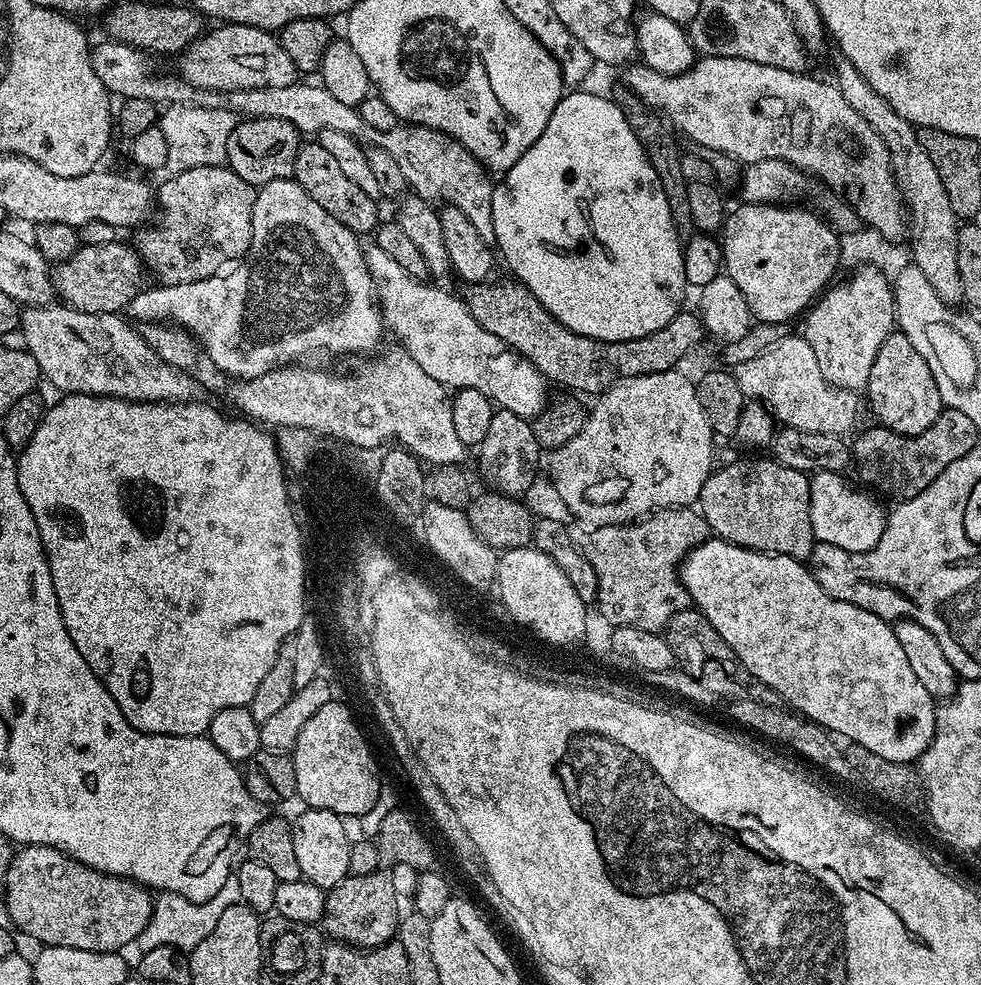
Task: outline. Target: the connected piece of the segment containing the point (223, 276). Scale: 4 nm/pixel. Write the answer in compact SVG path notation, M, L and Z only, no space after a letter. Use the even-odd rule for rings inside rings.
M295 178L275 180L269 184L259 185L256 201L252 207L252 241L250 242L250 250L243 260L217 275L202 278L198 282L165 284L155 286L156 288L145 286L128 303L126 312L133 321L171 322L184 328L185 331L191 332L192 339L208 356L211 367L218 369L228 378L249 380L269 372L271 368L295 365L297 362L303 361L300 360L303 356L312 356L315 352L329 352L332 356L352 356L355 352L372 354L381 347L380 339L383 338L384 334L386 336L386 325L378 303L378 285L366 266L364 248L362 243L360 244L360 240L361 237L357 233L351 232L346 226L342 226L342 222L338 222L338 218L326 214L326 210L322 210L322 206L318 206L318 202L314 202L314 198L310 198L310 194L306 194L306 190Z

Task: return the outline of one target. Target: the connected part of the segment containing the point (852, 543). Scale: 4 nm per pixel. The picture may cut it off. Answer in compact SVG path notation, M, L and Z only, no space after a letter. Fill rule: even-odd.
M839 472L811 473L810 522L819 543L842 546L842 550L851 552L865 552L876 548L882 538L886 508L879 504L875 495L867 496L863 487L855 488L846 477Z

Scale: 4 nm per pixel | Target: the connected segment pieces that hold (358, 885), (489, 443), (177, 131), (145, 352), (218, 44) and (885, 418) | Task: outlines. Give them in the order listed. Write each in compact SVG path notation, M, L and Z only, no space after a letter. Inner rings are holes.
M377 870L365 876L345 876L338 886L327 889L324 897L322 928L333 941L361 950L378 950L398 932L398 897L391 875ZM332 935L332 936L331 936Z
M505 408L493 411L489 429L478 446L478 458L484 476L492 480L491 487L507 496L519 497L531 486L538 468L542 449L534 436L532 423L527 417Z
M192 104L167 105L158 120L158 125L166 139L168 149L165 167L169 173L175 174L182 170L190 170L195 166L220 165L227 161L226 144L229 142L230 132L238 123L237 113L226 107L194 107Z
M53 302L50 304L37 304L35 306L25 307L20 313L18 332L19 334L21 333L24 335L24 341L22 341L23 347L30 355L32 355L34 362L38 362L41 377L43 377L45 381L49 380L49 382L57 388L57 393L75 394L81 392L87 396L109 396L110 398L118 398L119 400L147 400L149 402L167 402L169 404L183 404L185 402L195 401L197 397L199 397L196 395L198 395L199 392L202 392L201 385L198 383L196 377L193 376L191 372L178 370L174 366L170 366L169 364L164 363L163 360L157 358L155 350L145 342L143 335L141 335L139 331L135 332L131 326L133 327L123 315L114 312L90 314L89 312L83 312L82 310L74 310L60 302Z
M229 24L205 31L189 48L179 53L178 75L190 86L211 92L233 92L251 88L273 88L297 83L298 73L290 54L282 50L279 39L273 33L246 26Z
M893 330L870 366L870 378L866 389L872 412L881 425L900 435L918 435L926 430L942 409L938 382L934 382L929 357L922 355L903 332Z

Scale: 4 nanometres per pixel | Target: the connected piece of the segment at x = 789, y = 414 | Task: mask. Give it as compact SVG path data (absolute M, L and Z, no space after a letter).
M796 334L796 336L782 337L769 352L764 352L761 356L752 356L749 360L742 361L737 368L734 368L734 375L738 386L744 391L745 397L751 398L753 401L759 401L761 404L767 406L773 417L785 428L810 430L816 434L835 434L835 436L843 437L845 435L844 432L850 431L856 424L856 415L860 412L860 404L856 401L857 393L846 388L833 388L832 385L828 383L827 378L822 374L822 370L818 366L818 358L814 358L814 350L810 350L810 346L804 341L803 335Z

